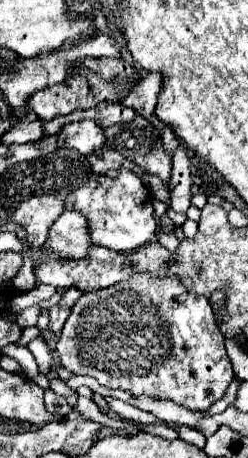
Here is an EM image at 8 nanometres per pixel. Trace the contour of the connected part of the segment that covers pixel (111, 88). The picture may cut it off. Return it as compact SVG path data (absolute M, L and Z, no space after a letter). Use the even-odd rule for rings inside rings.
M110 57L86 59L86 63L76 63L62 83L40 89L38 93L34 93L26 101L24 107L34 111L40 119L52 119L56 115L68 115L76 109L90 109L90 107L98 105L100 101L118 101L124 87L128 87L130 81L134 83L132 77L136 77L134 67L126 61L122 63L122 59L110 59Z

